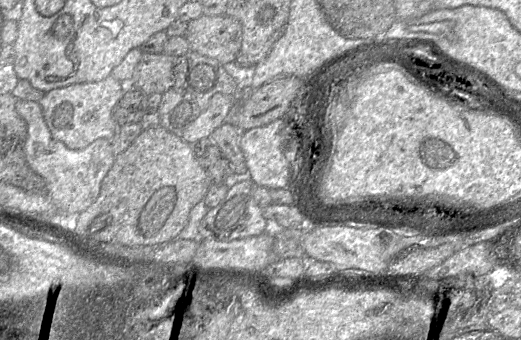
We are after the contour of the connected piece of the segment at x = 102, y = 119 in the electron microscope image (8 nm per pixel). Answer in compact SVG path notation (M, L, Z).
M109 75L97 82L70 84L46 92L38 102L45 129L53 139L71 150L83 149L99 138L110 140L117 126L112 111L125 87L126 84Z

